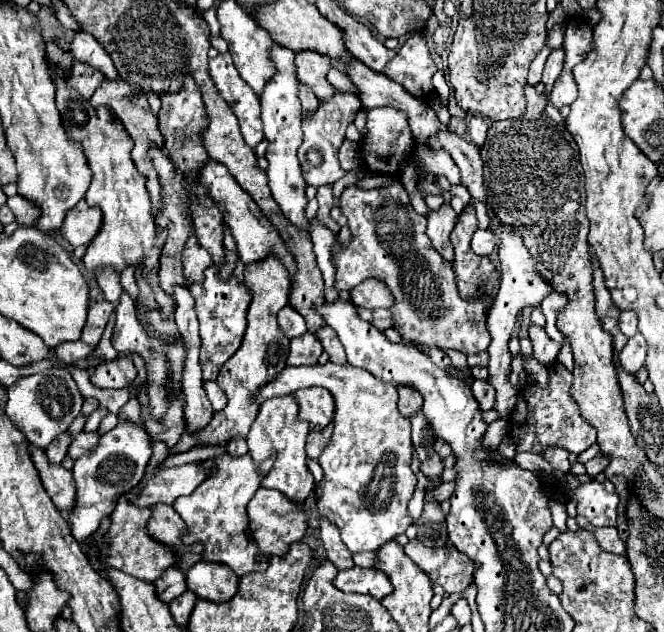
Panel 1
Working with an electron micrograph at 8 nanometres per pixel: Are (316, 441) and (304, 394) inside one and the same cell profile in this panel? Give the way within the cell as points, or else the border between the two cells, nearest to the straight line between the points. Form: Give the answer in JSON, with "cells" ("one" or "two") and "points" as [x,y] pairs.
{"cells":"two","points":[[310,431],[322,430],[323,428],[325,428],[325,426],[328,426],[332,421]]}

